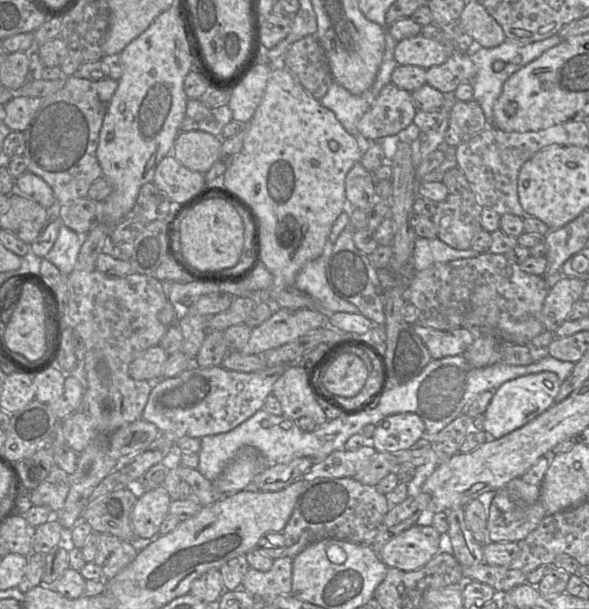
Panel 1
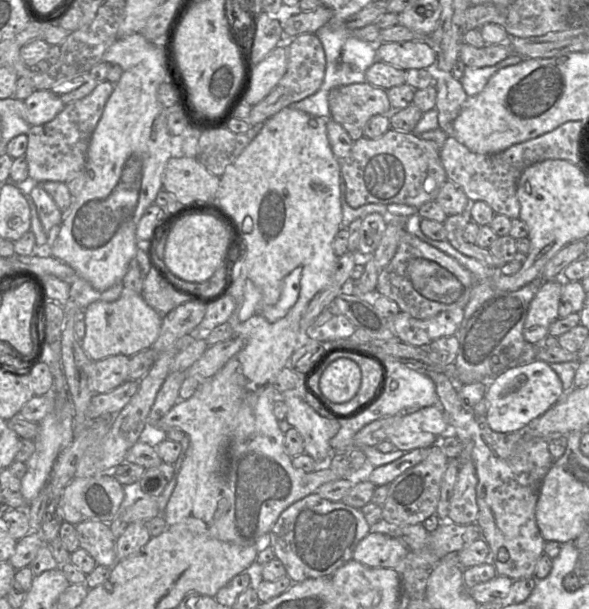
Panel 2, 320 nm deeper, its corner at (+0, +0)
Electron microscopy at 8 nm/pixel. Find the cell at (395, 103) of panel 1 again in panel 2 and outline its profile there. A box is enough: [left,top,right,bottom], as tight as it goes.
[328,82,392,141]

